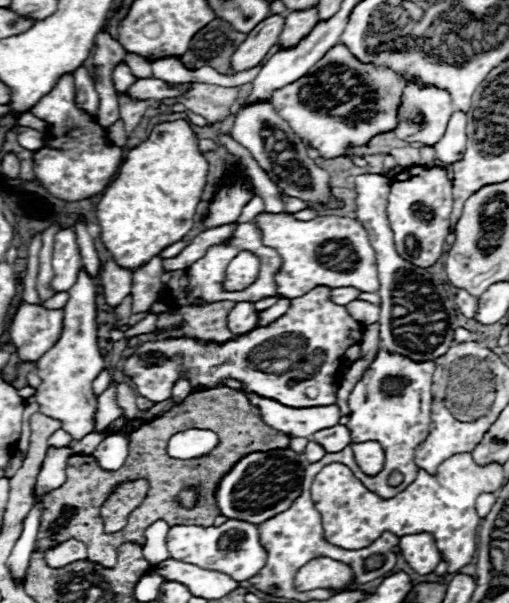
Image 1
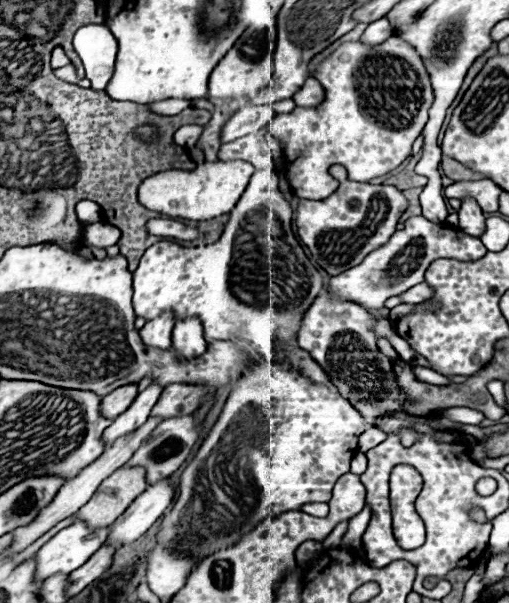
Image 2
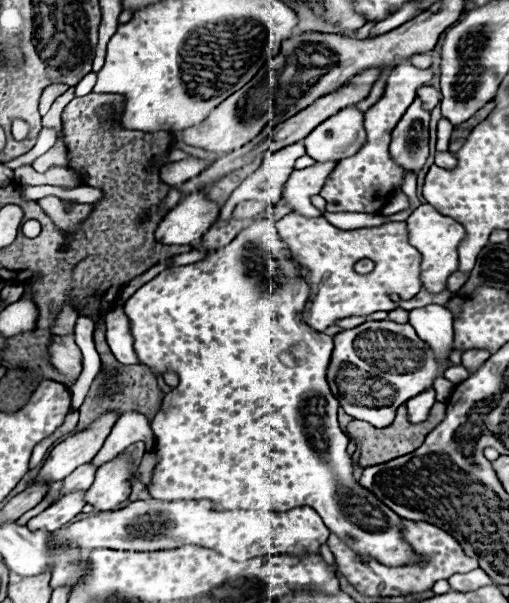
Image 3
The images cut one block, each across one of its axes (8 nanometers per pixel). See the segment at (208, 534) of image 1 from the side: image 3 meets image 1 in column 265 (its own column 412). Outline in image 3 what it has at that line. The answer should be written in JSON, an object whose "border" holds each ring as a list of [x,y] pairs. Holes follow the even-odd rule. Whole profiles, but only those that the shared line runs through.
{"border":[[[258,220],[252,222],[252,226],[244,228],[228,246],[220,248],[218,252],[206,256],[202,262],[186,264],[186,266],[172,266],[160,272],[152,280],[139,288],[124,304],[132,334],[134,334],[134,350],[138,354],[138,360],[142,366],[156,370],[154,374],[164,374],[166,368],[172,368],[180,376],[178,392],[170,392],[168,398],[164,398],[160,412],[152,420],[152,432],[156,436],[154,452],[160,456],[160,462],[154,468],[150,494],[156,500],[174,502],[174,500],[210,500],[214,502],[214,510],[274,510],[274,512],[288,512],[298,506],[310,506],[314,508],[330,532],[334,532],[346,546],[350,546],[358,556],[366,556],[372,560],[378,560],[384,566],[410,566],[420,562],[420,554],[416,554],[410,544],[402,538],[402,518],[394,514],[386,504],[378,502],[374,494],[358,486],[358,482],[352,478],[354,462],[346,454],[348,436],[340,430],[336,420],[338,400],[332,396],[328,382],[326,382],[326,368],[332,354],[332,338],[316,332],[314,328],[306,326],[302,322],[302,310],[308,300],[308,284],[302,280],[302,270],[298,264],[290,258],[286,246],[282,256],[282,242],[276,234],[274,220]],[[290,352],[290,358],[280,358],[282,354]]]}

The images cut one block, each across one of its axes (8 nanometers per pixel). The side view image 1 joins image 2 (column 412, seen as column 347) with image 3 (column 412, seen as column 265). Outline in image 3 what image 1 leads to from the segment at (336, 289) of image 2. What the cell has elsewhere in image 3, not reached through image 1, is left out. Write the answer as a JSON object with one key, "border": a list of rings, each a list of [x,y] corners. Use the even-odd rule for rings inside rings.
{"border":[[[430,204],[418,206],[406,222],[408,222],[408,230],[410,230],[410,242],[414,242],[414,246],[422,252],[424,290],[428,290],[428,292],[446,290],[448,276],[458,270],[458,244],[462,242],[462,238],[466,234],[464,226],[460,222],[452,220],[450,216],[438,214]]]}

